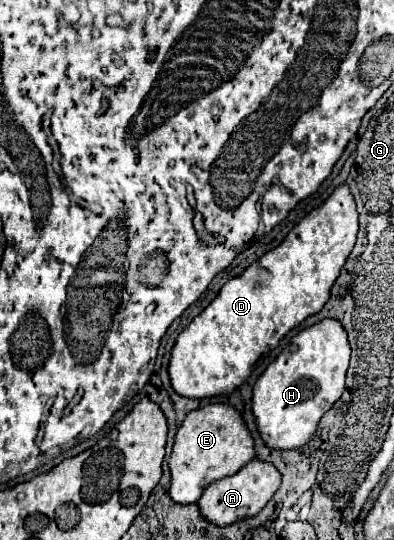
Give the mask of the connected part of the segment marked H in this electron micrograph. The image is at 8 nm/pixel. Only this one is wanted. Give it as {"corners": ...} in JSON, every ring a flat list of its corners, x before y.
{"corners":[[327,318,299,332,291,340,291,344,267,366,267,370,259,376,259,380,253,386,253,400,251,400,255,426,265,446,273,450,297,450,313,438,321,416,341,398,345,390,345,372,349,368,349,354,351,348,347,344,347,332,341,328,337,320]]}

